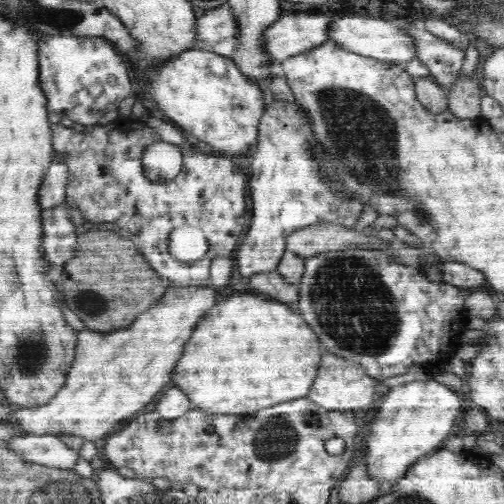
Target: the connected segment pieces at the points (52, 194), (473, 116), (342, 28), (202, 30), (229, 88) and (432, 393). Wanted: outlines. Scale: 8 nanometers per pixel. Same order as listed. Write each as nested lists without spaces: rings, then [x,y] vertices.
[[[55,156],[47,168],[38,192],[40,208],[46,210],[65,204],[66,186],[68,186],[68,167]]]
[[[458,78],[449,88],[448,110],[459,120],[476,121],[481,118],[481,97],[484,95],[478,79]]]
[[[346,16],[346,18],[336,19],[330,24],[328,30],[328,42],[338,44],[343,50],[360,54],[382,62],[396,64],[406,64],[417,56],[417,45],[404,29],[402,29],[402,20],[393,19],[382,20],[375,16]]]
[[[226,4],[205,11],[196,21],[199,44],[214,46],[226,38],[237,36],[239,28],[231,8]]]
[[[197,46],[139,75],[142,80],[136,89],[154,100],[161,115],[185,133],[210,144],[216,154],[237,158],[256,147],[258,125],[265,112],[264,97],[258,84],[244,76],[231,58]]]
[[[414,378],[404,386],[392,388],[378,403],[376,415],[364,433],[368,474],[388,487],[400,480],[421,456],[441,448],[460,412],[462,398],[458,394],[461,393],[433,378],[428,378],[426,382]]]

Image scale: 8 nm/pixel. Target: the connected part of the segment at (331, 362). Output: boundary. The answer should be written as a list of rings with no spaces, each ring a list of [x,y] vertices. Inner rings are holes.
[[[327,351],[321,354],[318,374],[308,397],[326,410],[365,410],[377,402],[376,382],[367,372],[362,372],[360,364],[350,364],[350,361]]]

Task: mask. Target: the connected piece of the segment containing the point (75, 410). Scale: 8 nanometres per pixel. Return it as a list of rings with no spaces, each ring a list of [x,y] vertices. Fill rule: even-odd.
[[[190,285],[189,287],[169,286],[162,298],[149,309],[141,312],[130,327],[112,331],[110,333],[82,330],[78,332],[75,357],[67,374],[64,386],[54,395],[54,400],[48,404],[14,410],[8,422],[14,426],[24,428],[24,432],[34,435],[69,434],[80,436],[85,440],[95,442],[99,446],[102,440],[123,424],[130,421],[132,414],[142,410],[148,402],[166,390],[170,374],[182,356],[186,340],[190,338],[192,330],[196,328],[198,320],[216,304],[216,290],[214,285]]]

